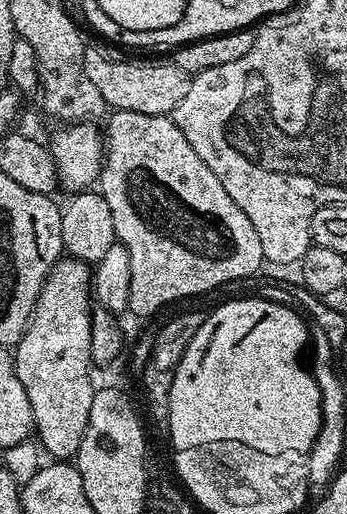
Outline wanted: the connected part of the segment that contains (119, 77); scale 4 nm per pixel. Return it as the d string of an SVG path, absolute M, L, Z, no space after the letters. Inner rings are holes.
M87 45L84 52L84 72L88 76L88 80L92 80L92 85L100 91L100 96L104 96L107 107L114 110L127 110L128 112L173 115L176 104L180 104L180 100L184 100L190 87L192 76L188 72L184 72L184 68L180 68L172 60L153 62L150 58L129 58L130 54L122 48L106 49L110 50L102 51L98 46Z

